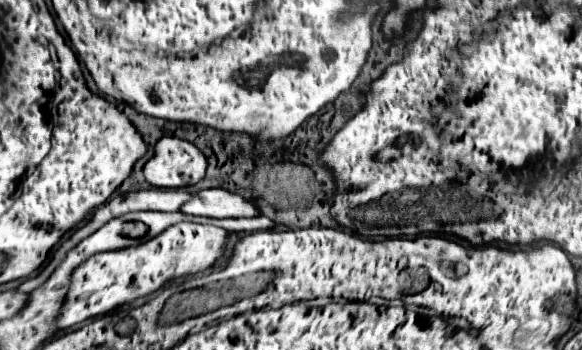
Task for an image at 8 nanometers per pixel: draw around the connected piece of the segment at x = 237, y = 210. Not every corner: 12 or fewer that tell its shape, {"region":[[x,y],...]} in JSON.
{"region":[[222,188],[194,192],[180,212],[208,218],[258,216]]}

